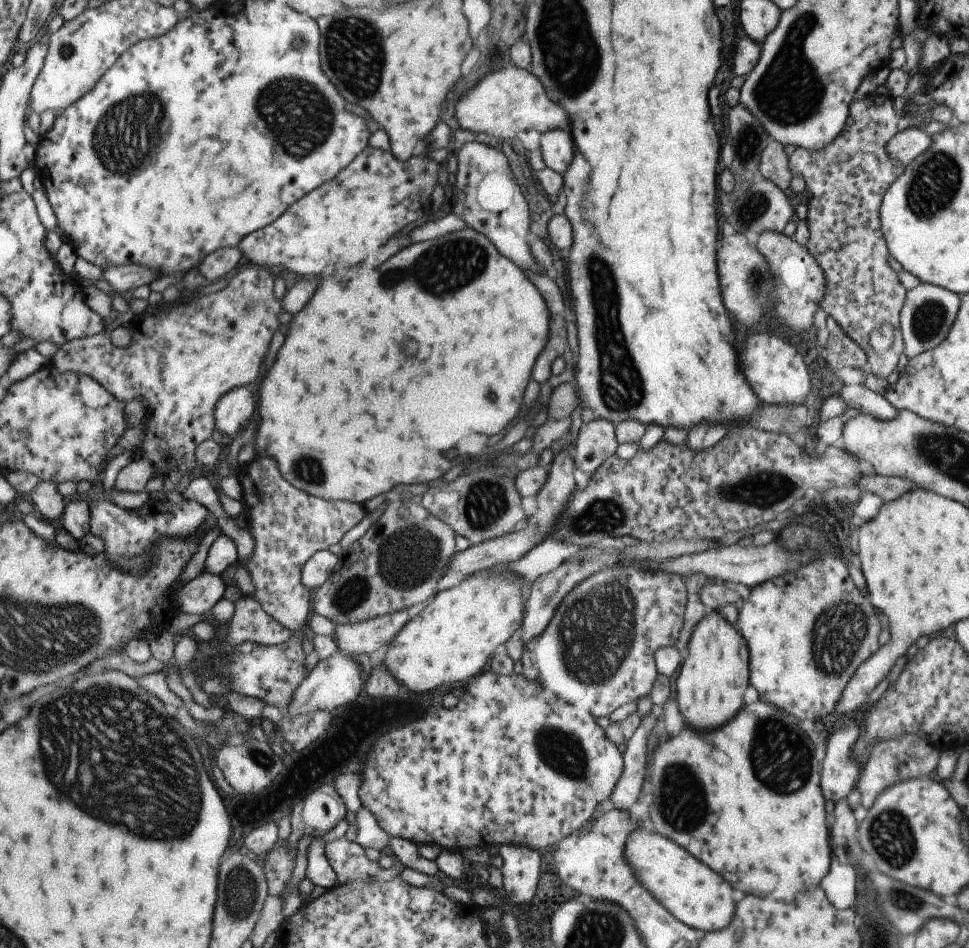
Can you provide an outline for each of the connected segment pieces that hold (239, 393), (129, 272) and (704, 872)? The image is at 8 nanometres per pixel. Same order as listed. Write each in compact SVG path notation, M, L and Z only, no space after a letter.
M251 386L228 390L214 404L214 429L221 436L239 435L255 412L255 398L249 388Z
M119 265L107 267L102 271L102 278L110 286L119 292L133 290L137 286L148 285L153 280L158 279L161 274L153 267L141 265Z
M635 828L631 834L627 834L623 858L631 872L635 874L635 878L641 882L641 886L679 922L709 932L723 928L731 920L733 914L731 886L669 838Z

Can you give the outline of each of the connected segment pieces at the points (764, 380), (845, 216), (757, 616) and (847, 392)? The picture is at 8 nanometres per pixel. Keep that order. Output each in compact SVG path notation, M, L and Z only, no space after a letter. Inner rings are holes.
M765 333L753 334L743 342L743 350L739 352L741 358L741 374L747 378L749 388L761 402L769 404L806 404L806 397L810 392L809 374L801 356L795 348L779 340L775 336Z
M873 92L862 100L853 100L845 126L833 142L821 150L796 148L787 160L791 178L801 175L811 193L804 220L809 229L809 241L804 246L813 254L825 278L825 292L819 307L863 350L867 357L865 367L877 379L887 379L897 368L903 353L899 310L907 292L887 262L890 255L879 226L882 197L905 168L901 162L887 156L885 144L901 130L925 124L921 123L923 116L914 114L908 106L899 113L895 114L893 99L885 94ZM880 324L893 328L893 342L884 352L874 354L869 348L869 332Z
M787 524L778 532L778 536L779 542L783 544L783 550L799 550L799 546L807 544L813 550L817 550L817 546L825 546L825 552L819 552L811 562L807 562L799 570L787 572L783 576L771 578L751 588L747 600L737 610L737 618L732 625L739 632L739 636L743 636L743 640L747 642L749 684L763 696L763 700L795 716L797 720L817 722L827 714L833 713L835 704L839 702L839 696L855 668L879 648L877 638L881 628L871 604L865 596L861 596L843 560L837 556L835 546L825 542L827 535L823 527Z
M843 384L840 398L857 415L867 414L877 420L891 420L897 414L897 408L893 408L882 395L871 392L861 384Z

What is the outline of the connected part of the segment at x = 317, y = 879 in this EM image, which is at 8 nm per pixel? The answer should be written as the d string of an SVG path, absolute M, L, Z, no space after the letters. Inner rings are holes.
M311 840L309 842L305 878L310 880L313 885L325 888L327 891L335 882L338 882L338 877L323 856L323 846L324 843L321 840Z

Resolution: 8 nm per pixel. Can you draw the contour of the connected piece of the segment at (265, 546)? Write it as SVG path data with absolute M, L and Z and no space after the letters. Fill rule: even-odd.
M256 455L255 459L242 468L240 475L236 477L242 488L241 513L246 516L246 528L255 544L251 562L247 566L242 565L249 572L251 582L256 588L251 598L255 599L271 618L288 628L292 634L297 634L304 628L311 613L310 591L298 586L303 564L316 551L328 550L329 546L339 543L344 534L357 525L367 512L363 505L341 500L323 500L289 486L277 472L277 465L271 457Z

